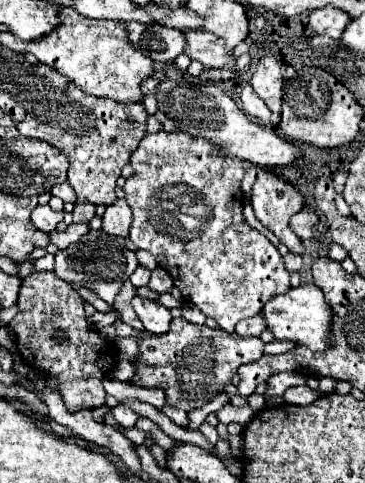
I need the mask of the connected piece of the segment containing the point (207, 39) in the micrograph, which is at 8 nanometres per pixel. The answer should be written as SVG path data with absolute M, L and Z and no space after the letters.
M186 31L186 49L184 53L194 59L200 61L204 67L228 67L236 63L236 55L232 49L226 49L224 39L216 37L210 31Z

